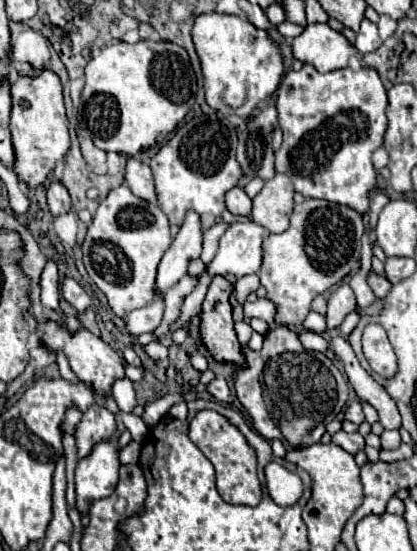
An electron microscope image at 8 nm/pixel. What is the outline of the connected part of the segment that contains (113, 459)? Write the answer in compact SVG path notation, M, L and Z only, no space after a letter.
M101 441L89 457L83 457L75 469L77 509L89 511L93 499L109 497L115 491L119 477L119 451L111 441Z

